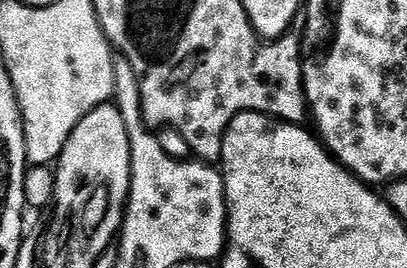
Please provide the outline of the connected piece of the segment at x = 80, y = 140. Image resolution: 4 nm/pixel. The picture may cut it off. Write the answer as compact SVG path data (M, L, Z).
M105 102L81 118L66 138L54 171L54 179L60 184L116 184L116 216L124 216L131 188L131 160L128 132L115 103Z

